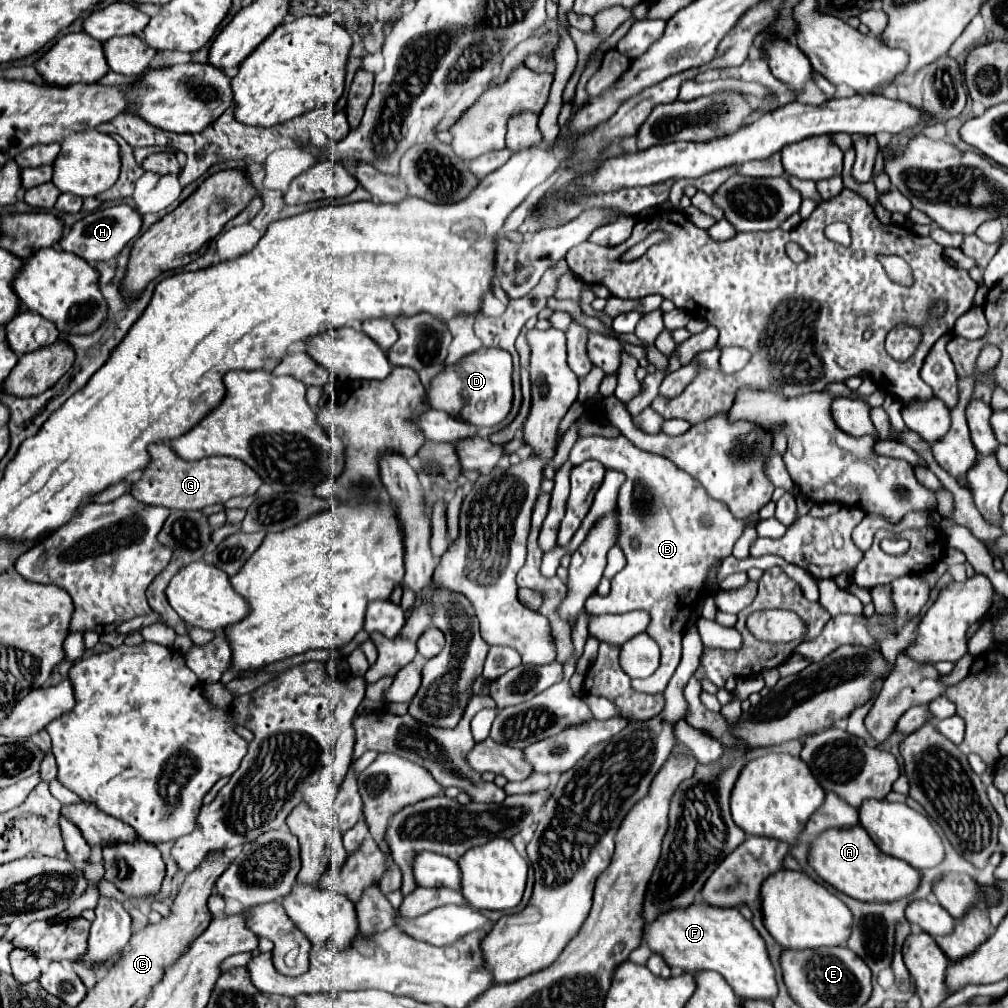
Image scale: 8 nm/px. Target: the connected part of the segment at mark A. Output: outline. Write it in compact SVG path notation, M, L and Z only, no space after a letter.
M853 826L851 830L827 830L819 834L813 842L809 864L821 880L861 902L895 902L911 896L921 884L921 874L913 866L881 852L861 826Z

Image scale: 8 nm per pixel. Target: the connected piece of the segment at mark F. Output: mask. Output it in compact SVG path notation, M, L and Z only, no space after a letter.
M697 902L687 906L687 910L671 910L671 914L663 914L659 922L645 926L645 930L649 948L661 954L671 968L679 968L687 974L715 970L729 982L741 1000L775 1000L779 990L765 940L753 924L739 914L739 910L719 910Z

